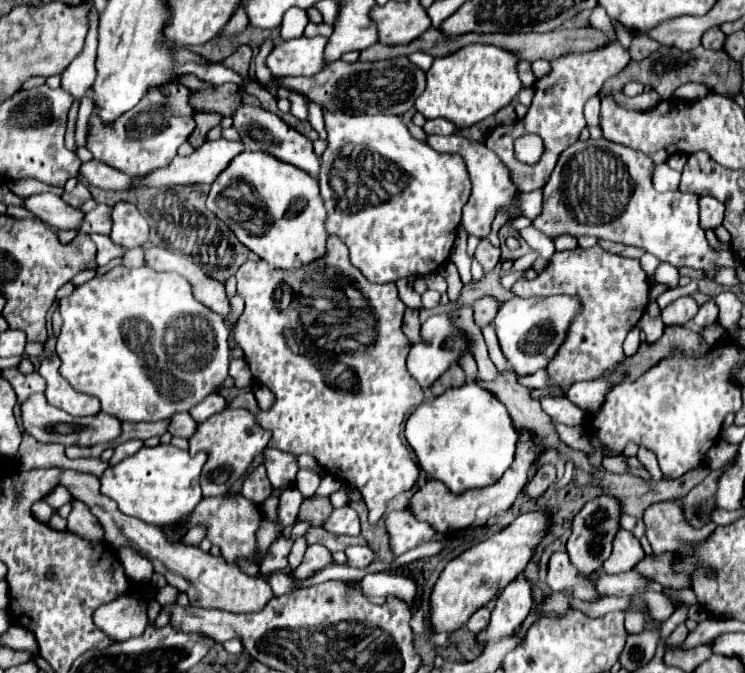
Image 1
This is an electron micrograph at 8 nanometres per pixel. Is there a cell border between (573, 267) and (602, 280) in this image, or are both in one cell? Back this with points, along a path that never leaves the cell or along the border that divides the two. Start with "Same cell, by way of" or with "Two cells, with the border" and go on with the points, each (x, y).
Same cell, by way of (580, 273)

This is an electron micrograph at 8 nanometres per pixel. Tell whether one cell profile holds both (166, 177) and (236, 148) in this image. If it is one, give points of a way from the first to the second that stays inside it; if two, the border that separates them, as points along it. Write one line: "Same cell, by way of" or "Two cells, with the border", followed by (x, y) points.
Same cell, by way of (201, 174)

